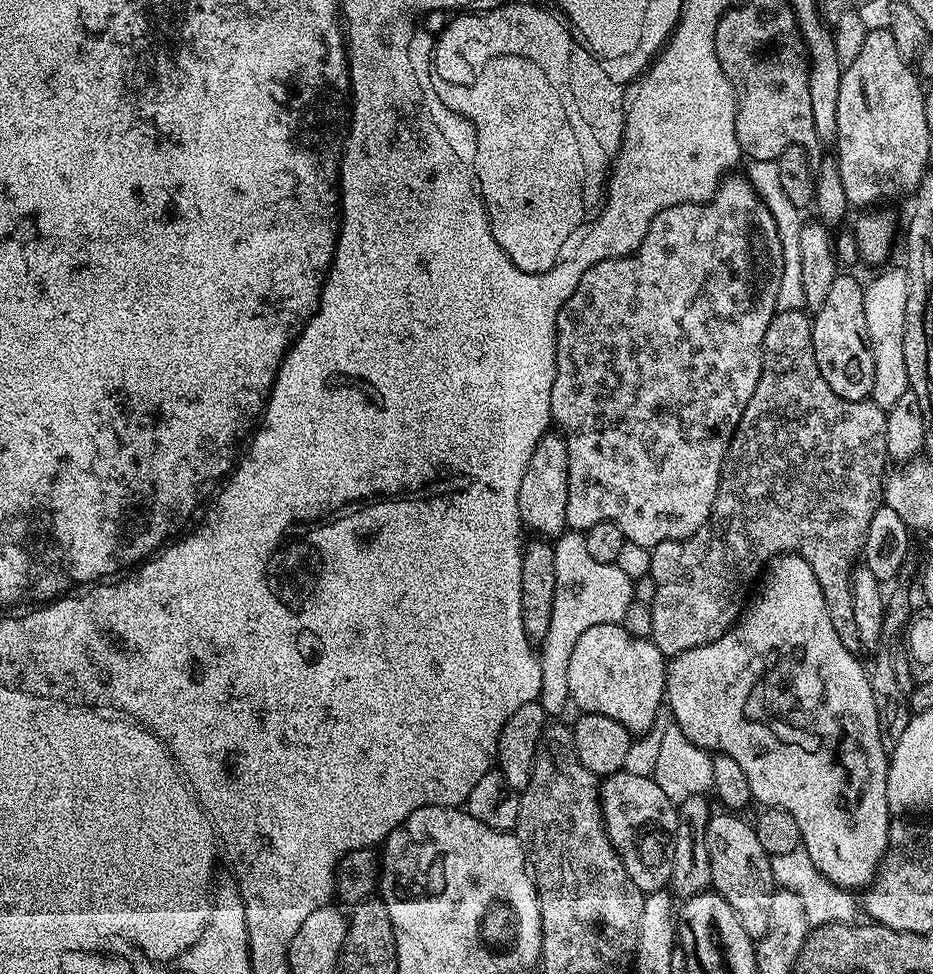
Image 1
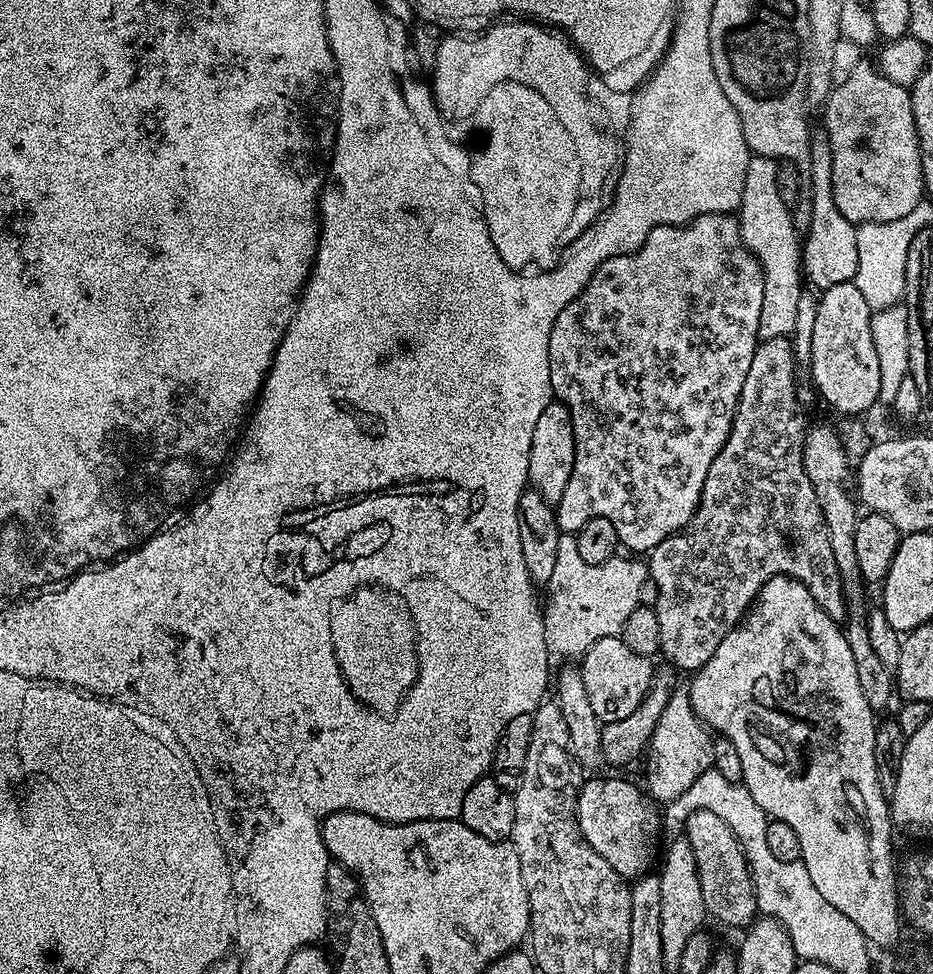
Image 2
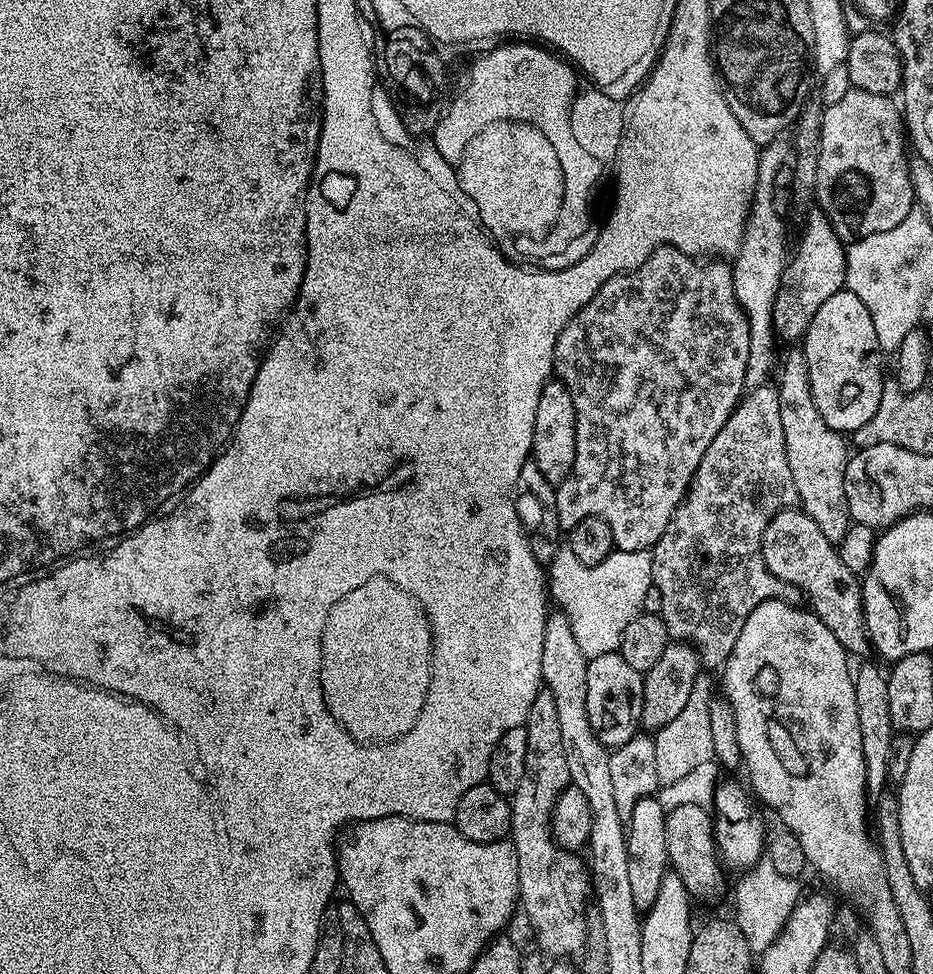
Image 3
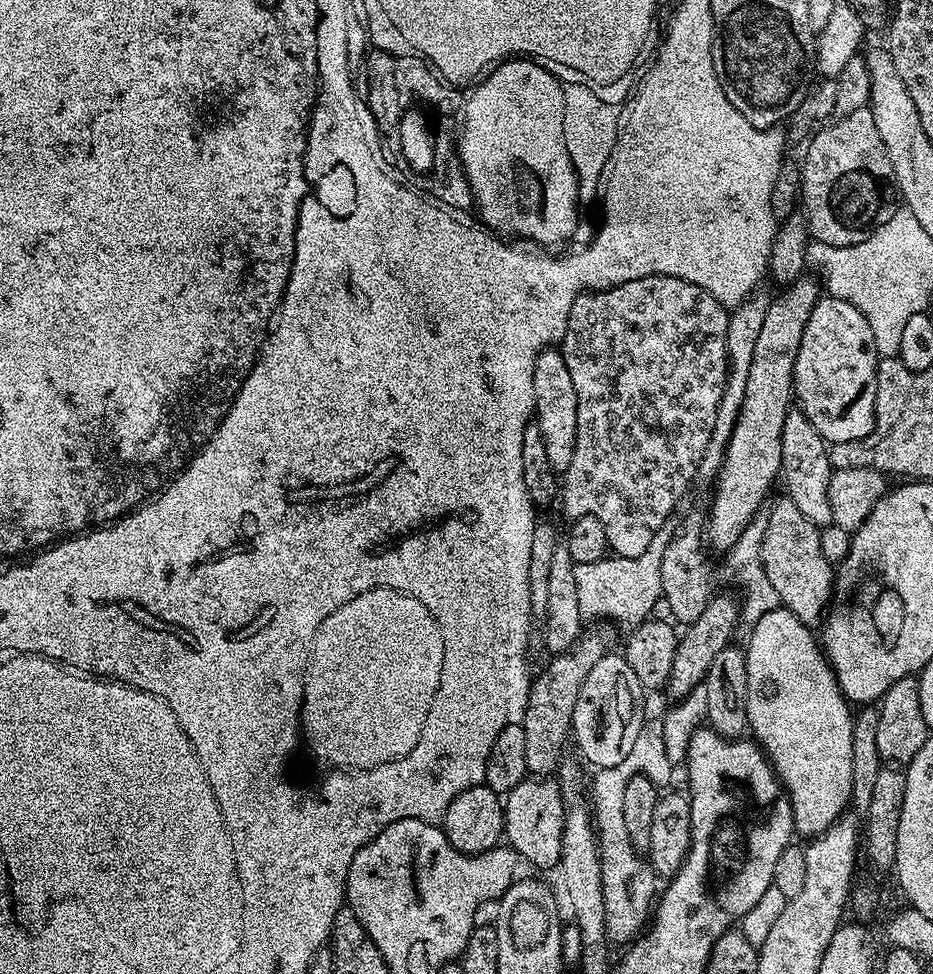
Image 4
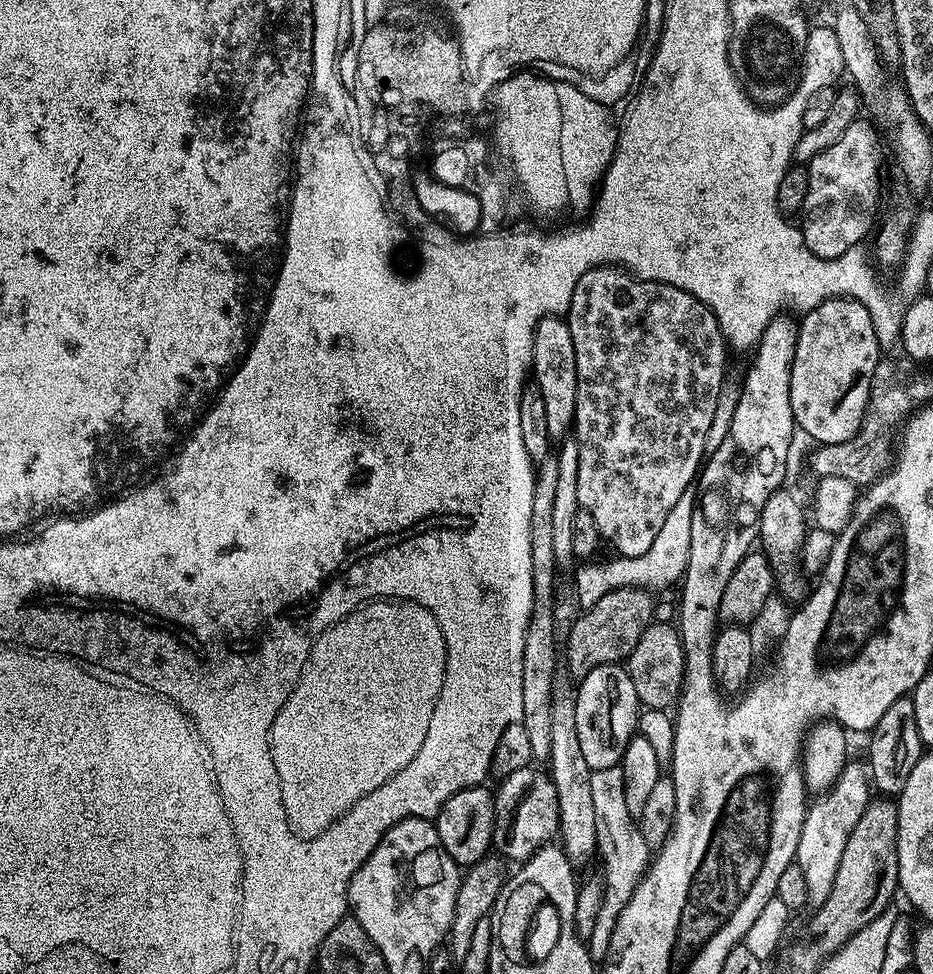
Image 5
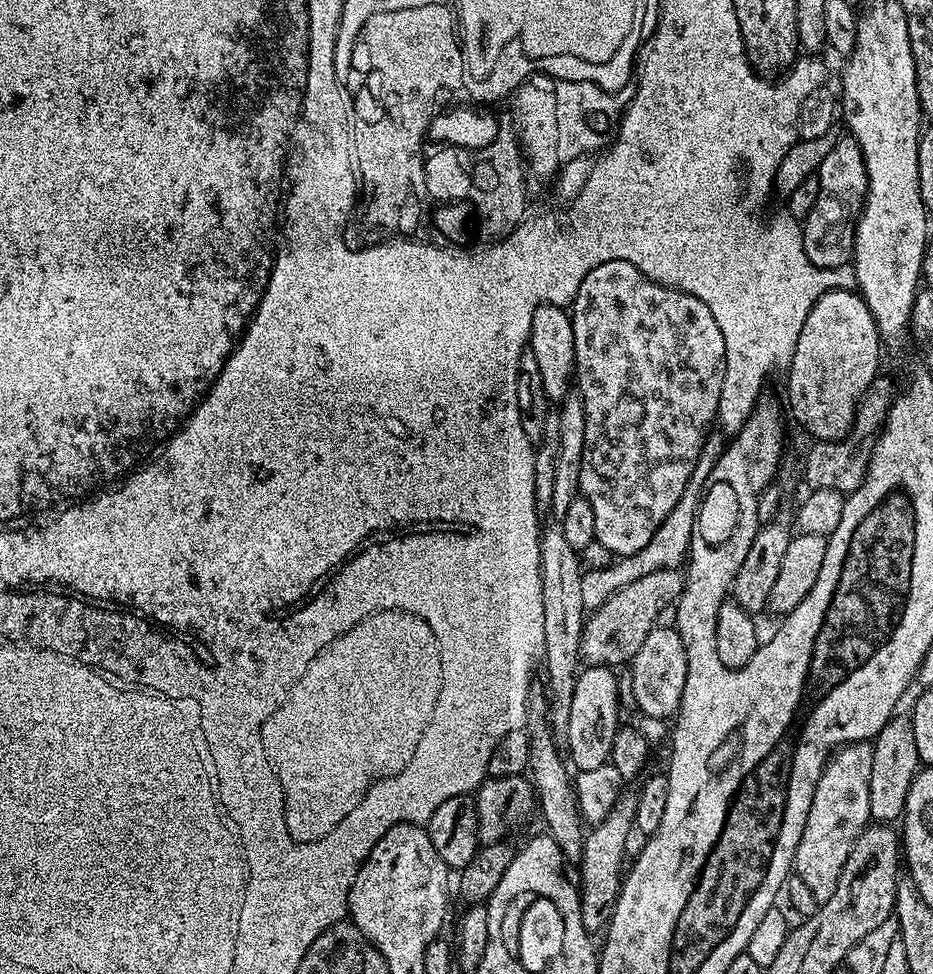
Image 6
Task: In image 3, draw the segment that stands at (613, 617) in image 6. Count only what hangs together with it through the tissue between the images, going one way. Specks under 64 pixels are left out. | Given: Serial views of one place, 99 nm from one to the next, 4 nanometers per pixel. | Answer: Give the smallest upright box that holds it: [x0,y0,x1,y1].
[510,690,590,958]

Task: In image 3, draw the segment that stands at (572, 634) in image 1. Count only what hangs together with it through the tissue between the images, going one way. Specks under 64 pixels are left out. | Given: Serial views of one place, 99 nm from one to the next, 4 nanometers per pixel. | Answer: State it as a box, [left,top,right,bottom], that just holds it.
[548,544,653,659]

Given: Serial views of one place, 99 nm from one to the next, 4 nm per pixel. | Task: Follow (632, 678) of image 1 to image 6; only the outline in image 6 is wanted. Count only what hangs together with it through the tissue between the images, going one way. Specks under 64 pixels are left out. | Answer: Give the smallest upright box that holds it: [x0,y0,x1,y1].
[564,666,622,773]

